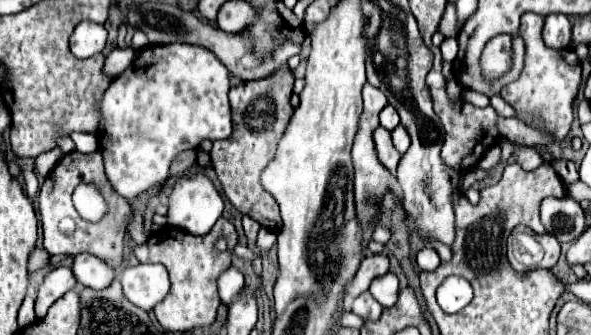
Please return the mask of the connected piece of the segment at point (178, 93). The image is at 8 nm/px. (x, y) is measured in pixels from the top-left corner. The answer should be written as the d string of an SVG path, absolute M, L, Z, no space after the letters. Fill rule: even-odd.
M194 44L148 46L136 54L134 66L114 78L100 100L98 140L104 156L104 168L114 190L126 200L136 198L148 188L168 178L170 162L184 150L198 148L202 140L222 140L232 134L228 104L230 74L226 66L206 48Z

